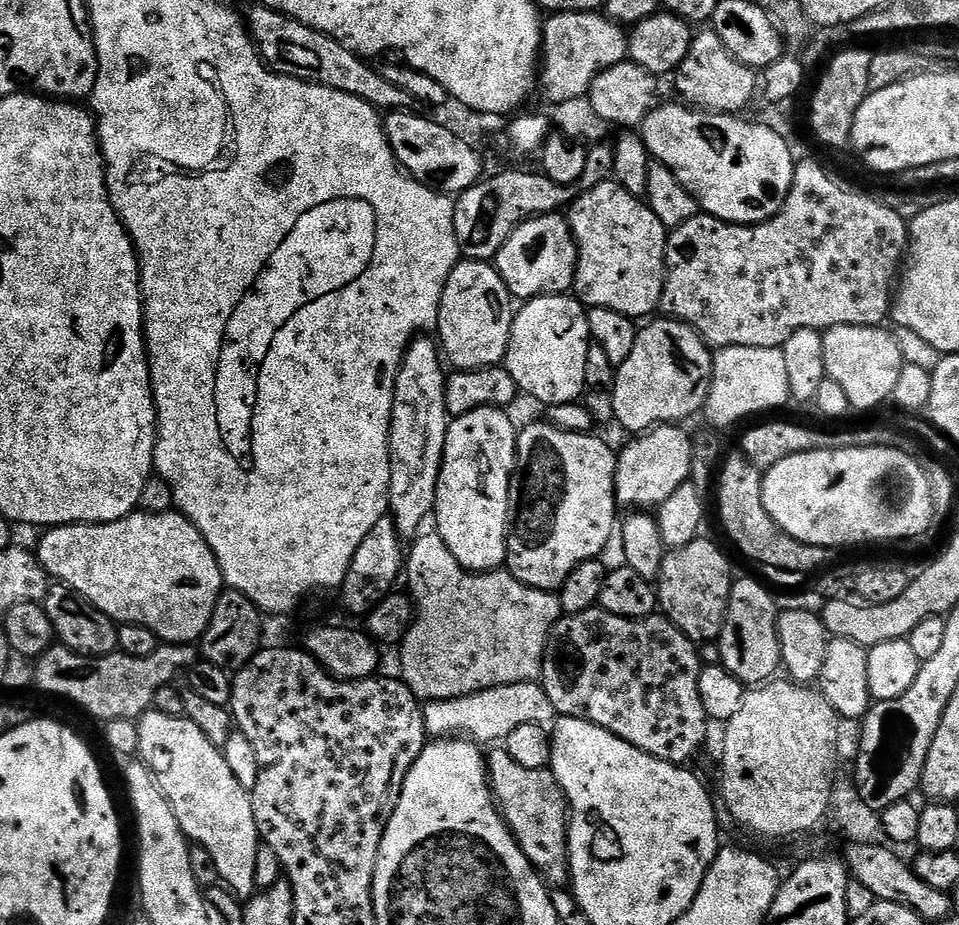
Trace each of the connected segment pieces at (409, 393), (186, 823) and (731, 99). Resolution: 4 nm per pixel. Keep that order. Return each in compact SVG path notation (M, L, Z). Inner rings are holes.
M417 338L409 344L396 379L392 407L388 506L396 529L404 538L415 537L425 527L424 519L433 515L440 463L450 423L444 393L446 371L442 352L435 339L428 339L432 338Z
M149 710L139 717L140 739L139 759L152 769L156 784L174 810L174 818L178 818L178 826L192 844L200 844L210 850L210 858L214 858L214 866L218 866L221 881L237 897L248 898L257 891L256 885L256 844L258 833L254 822L252 797L242 786L238 786L238 778L226 766L223 751L215 748L202 734L202 730L194 722L184 716L167 716L155 710Z
M704 26L693 35L690 50L686 50L686 58L677 66L676 92L683 103L703 108L706 112L727 112L729 114L743 113L743 108L758 96L757 69L746 66L722 46L722 38L711 26Z

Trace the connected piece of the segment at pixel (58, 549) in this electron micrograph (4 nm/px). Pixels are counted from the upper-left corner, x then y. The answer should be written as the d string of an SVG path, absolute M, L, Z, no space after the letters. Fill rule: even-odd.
M137 510L109 524L61 524L47 529L48 532L34 548L40 565L48 571L53 581L78 590L98 610L120 624L141 624L173 644L192 644L203 636L214 606L226 585L214 550L202 538L198 526L190 522L183 512L173 510L154 514Z

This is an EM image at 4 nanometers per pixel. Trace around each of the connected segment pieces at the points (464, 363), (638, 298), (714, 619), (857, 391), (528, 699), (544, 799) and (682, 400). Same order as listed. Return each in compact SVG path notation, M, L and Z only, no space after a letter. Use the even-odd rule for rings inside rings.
M461 259L450 278L446 278L435 327L435 331L440 332L438 344L447 363L465 372L503 365L515 317L514 297L495 267L482 260Z
M607 182L594 186L573 201L567 209L566 219L572 228L572 237L576 239L574 292L580 303L588 308L618 310L618 314L633 318L651 317L659 309L664 293L669 229L652 213L648 204L641 197L630 195L621 184Z
M698 538L681 548L673 548L664 557L658 581L658 608L682 634L691 640L719 641L720 627L728 609L734 575L724 552L705 538Z
M834 326L823 333L826 377L842 386L849 409L868 412L892 400L892 391L898 382L898 374L902 374L905 360L893 333L886 329L884 326Z
M539 683L511 684L501 688L491 688L475 692L462 698L453 700L434 700L424 704L424 725L428 728L428 735L432 738L460 738L464 737L473 742L485 742L484 740L496 740L492 742L503 742L508 737L510 730L527 724L551 725L557 719L558 713L546 698L543 687Z
M502 746L486 756L488 782L501 816L512 831L532 867L553 889L564 890L569 887L572 871L568 861L568 821L570 809L568 799L558 782L558 778L548 768L529 770L510 758Z
M652 318L639 329L634 350L626 362L618 365L616 379L610 389L614 402L615 423L624 427L628 434L643 434L661 424L676 424L699 413L708 402L712 385L713 353L702 337L683 320L675 318Z

